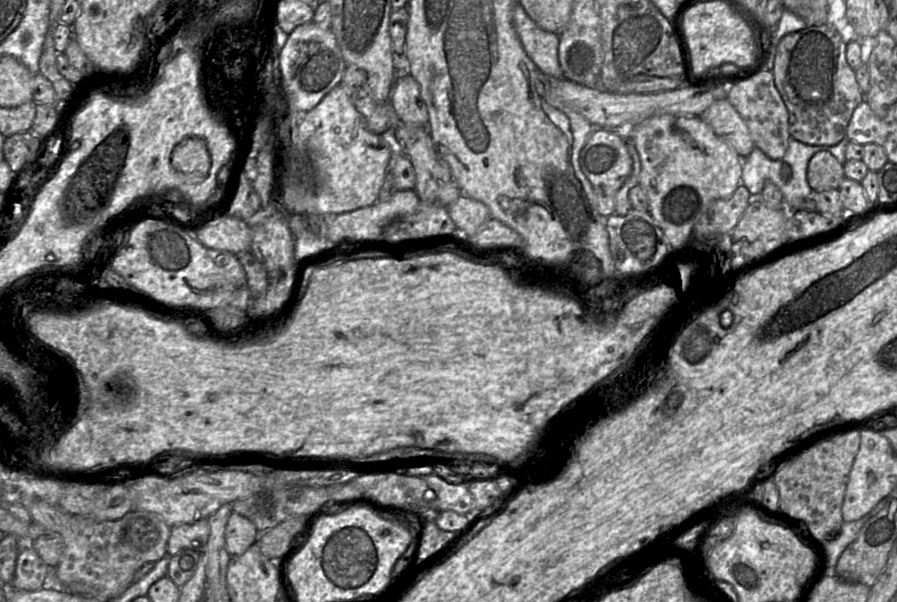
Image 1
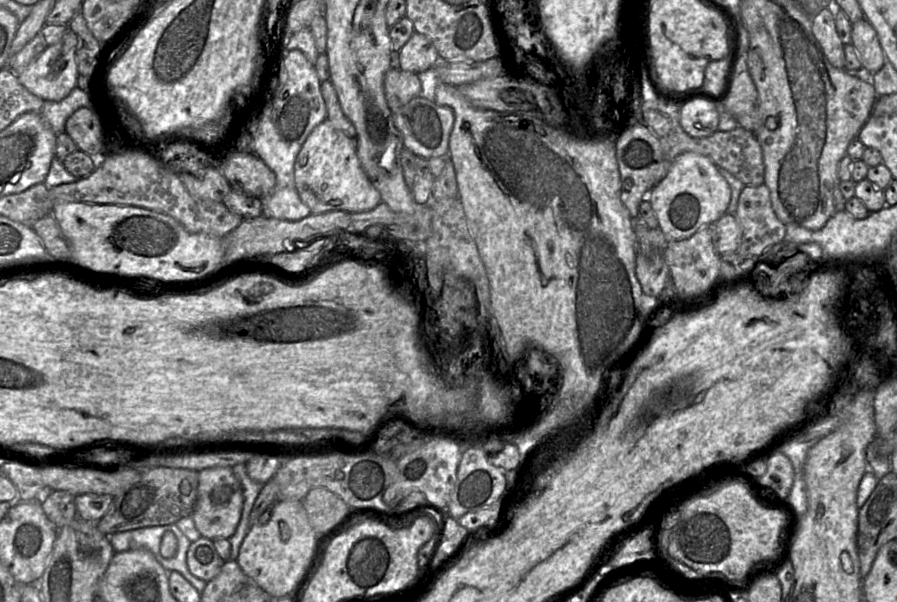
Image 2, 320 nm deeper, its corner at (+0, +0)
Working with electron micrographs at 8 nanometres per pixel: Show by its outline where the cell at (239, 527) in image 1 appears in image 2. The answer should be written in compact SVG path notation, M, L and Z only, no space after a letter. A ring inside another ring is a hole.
M231 467L207 468L199 472L197 501L192 517L202 537L229 539L236 531L243 508L243 490Z

